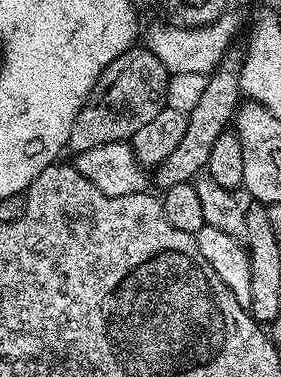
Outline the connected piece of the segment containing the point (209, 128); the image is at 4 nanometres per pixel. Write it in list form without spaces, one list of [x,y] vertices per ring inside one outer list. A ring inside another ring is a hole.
[[[234,51],[226,53],[220,66],[209,74],[208,82],[195,101],[192,109],[187,112],[186,127],[183,140],[172,151],[163,163],[154,169],[152,181],[165,191],[172,185],[191,182],[204,168],[211,156],[211,149],[220,137],[220,133],[229,128],[239,101],[242,97],[240,90],[240,57]],[[200,171],[200,172],[198,172]],[[155,174],[155,175],[154,175]]]

